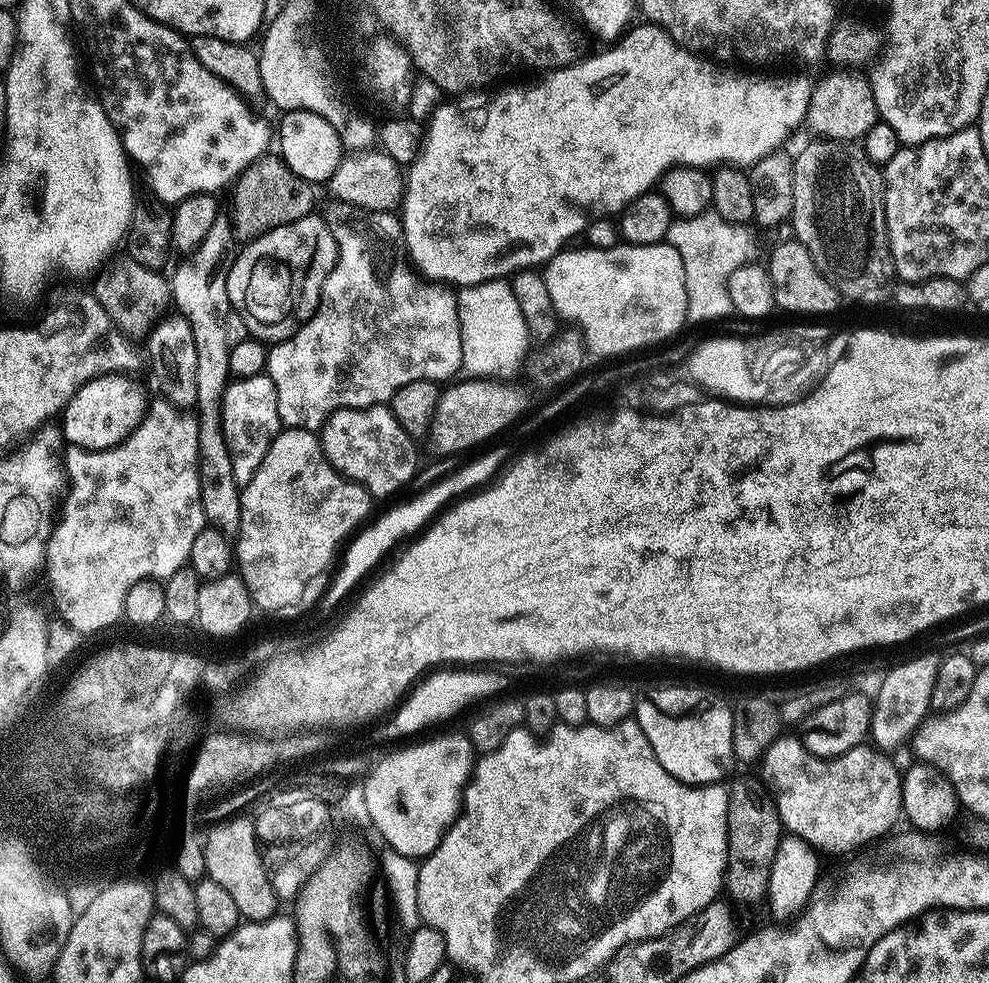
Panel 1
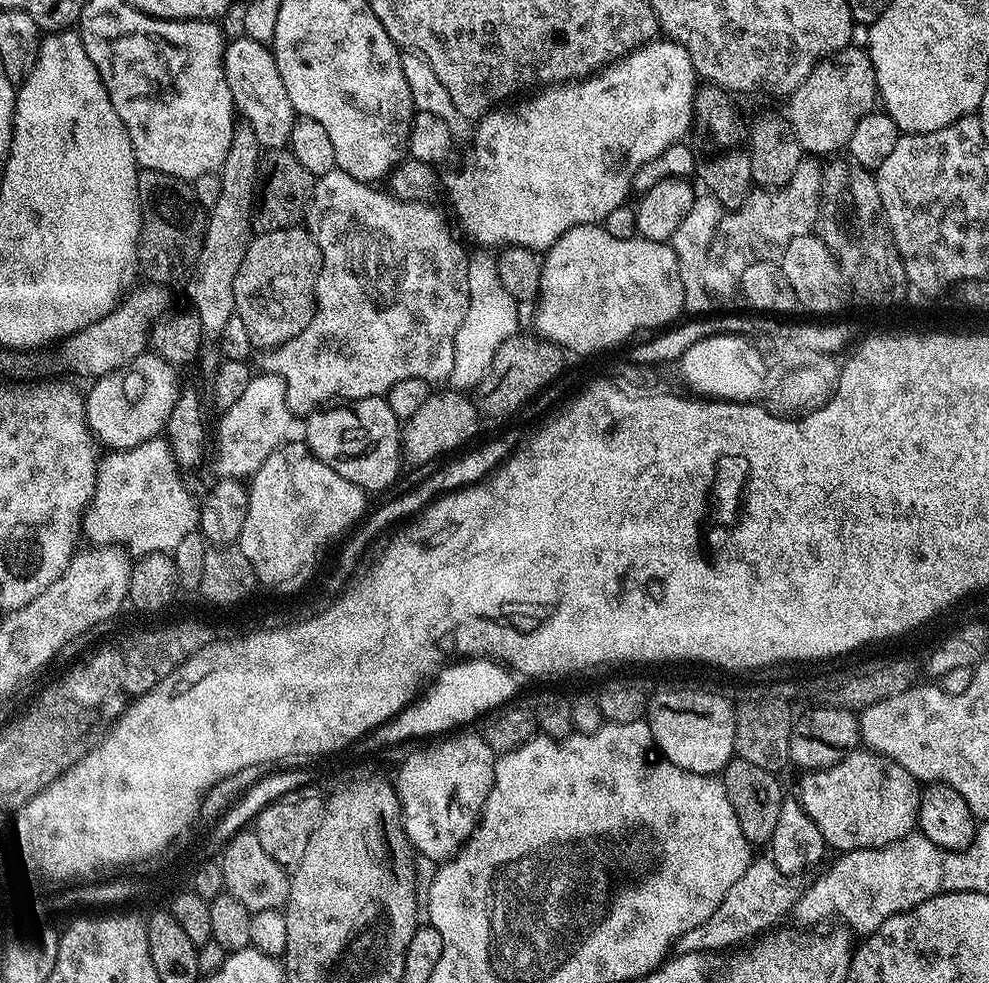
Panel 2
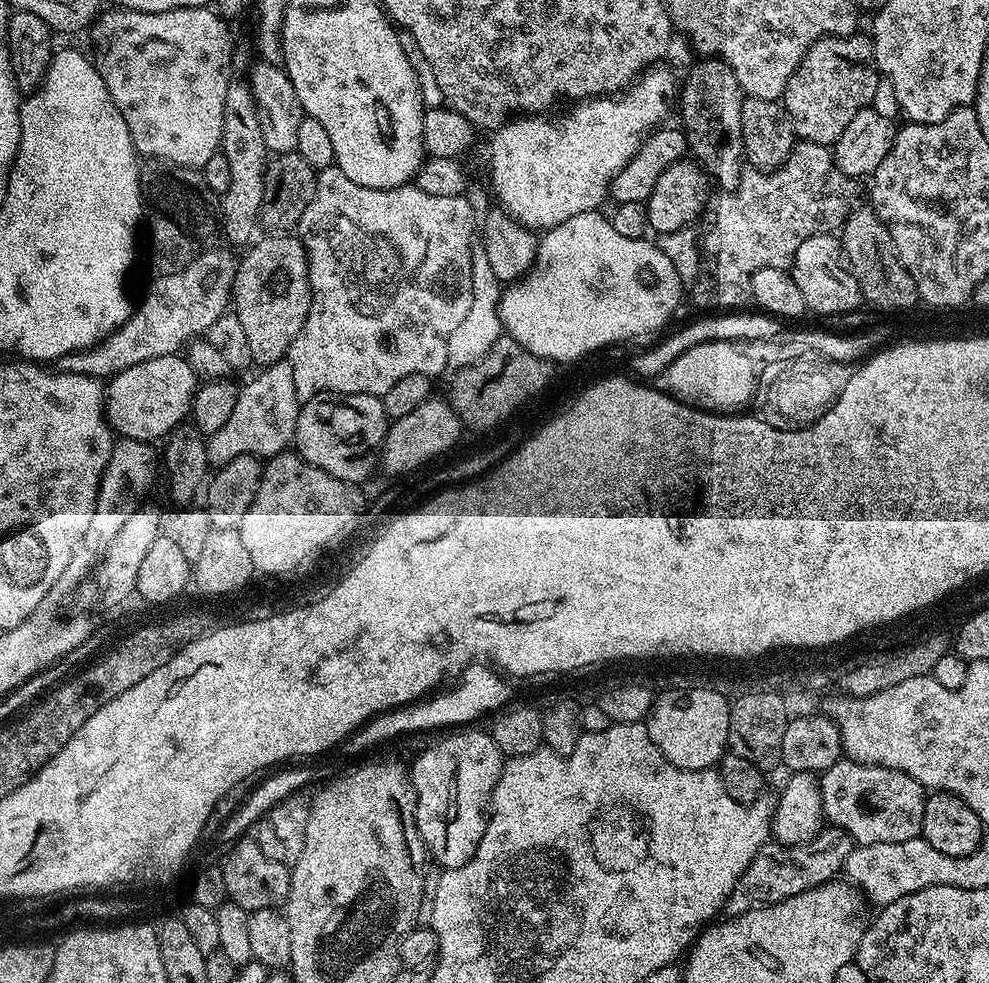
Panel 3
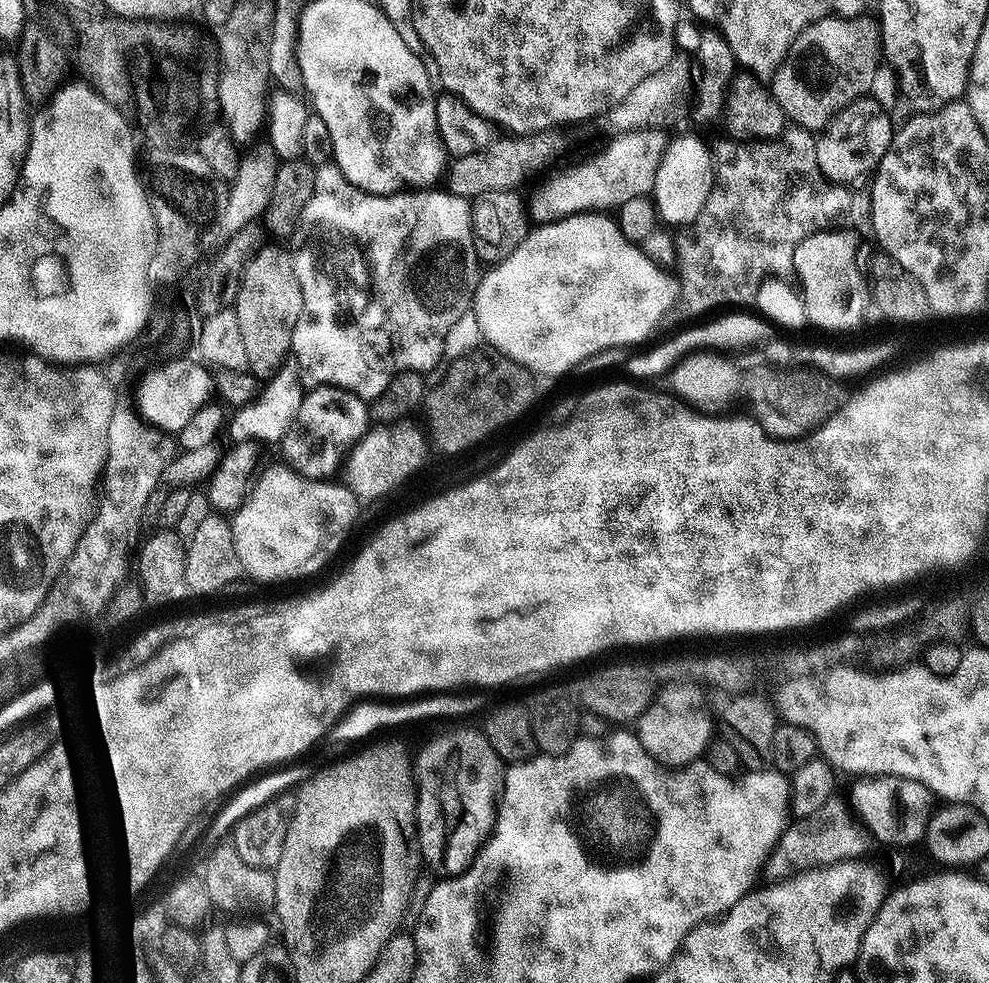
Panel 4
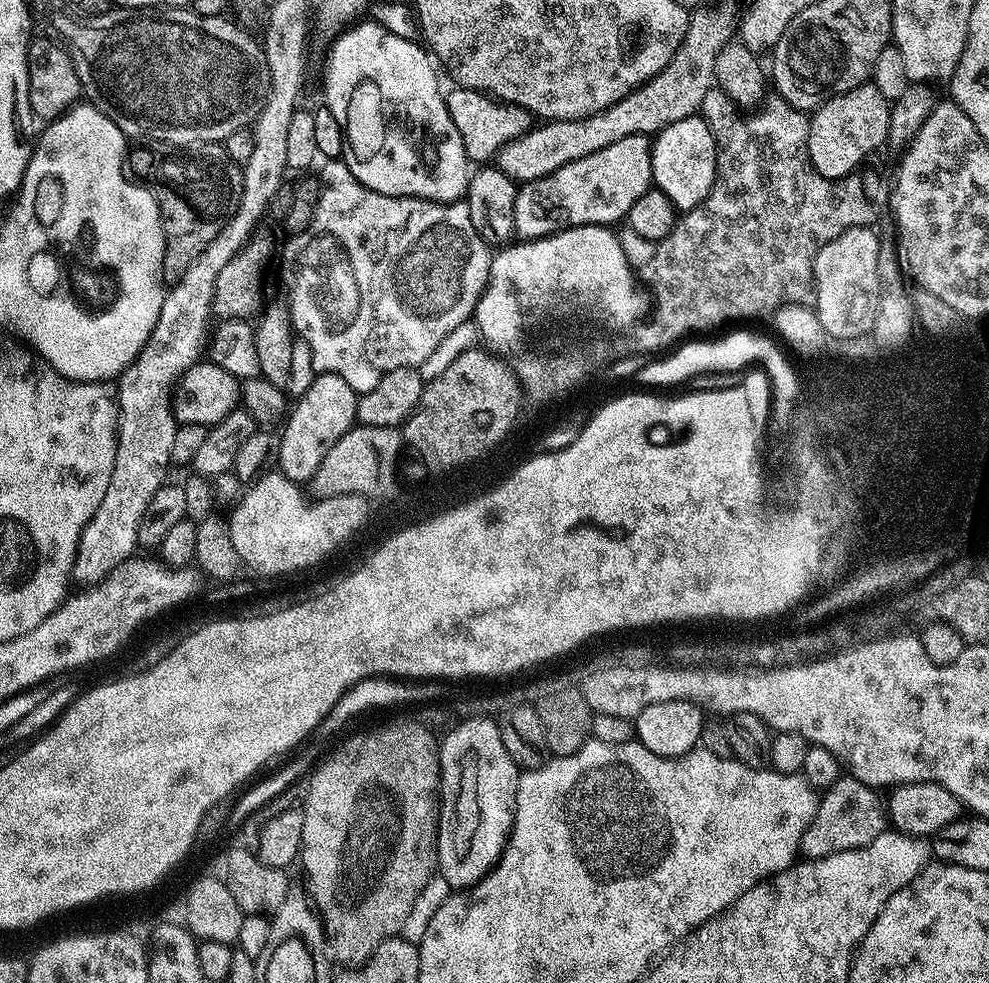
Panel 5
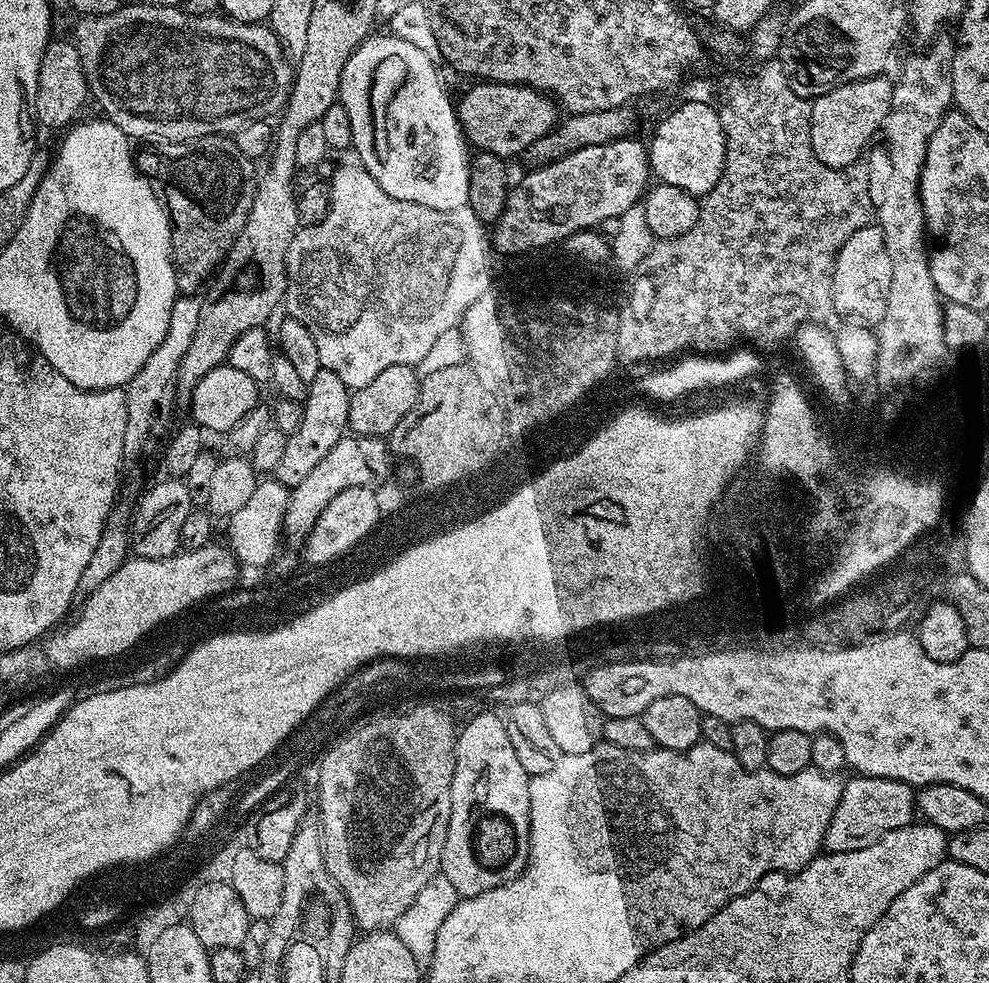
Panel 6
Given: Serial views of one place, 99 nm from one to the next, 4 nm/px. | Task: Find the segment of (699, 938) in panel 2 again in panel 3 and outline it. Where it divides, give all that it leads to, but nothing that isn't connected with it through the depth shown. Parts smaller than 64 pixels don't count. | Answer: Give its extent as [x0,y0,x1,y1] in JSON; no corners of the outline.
[725,826,853,917]

